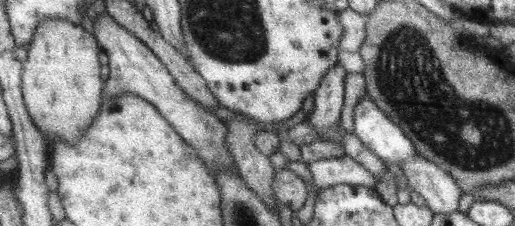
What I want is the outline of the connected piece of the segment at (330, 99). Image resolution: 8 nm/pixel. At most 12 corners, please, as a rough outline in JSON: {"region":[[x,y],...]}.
{"region":[[331,66],[306,121],[322,138],[340,122],[346,71]]}

